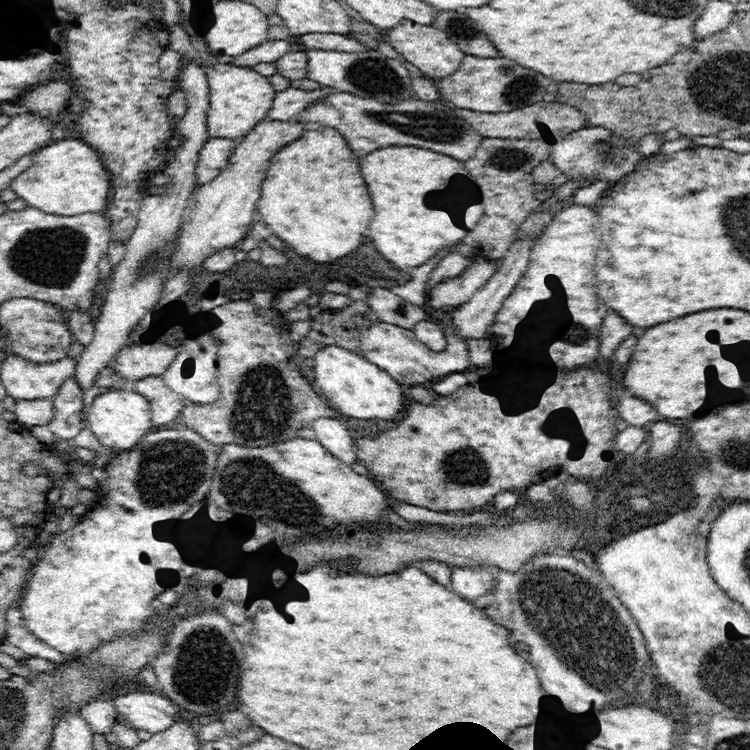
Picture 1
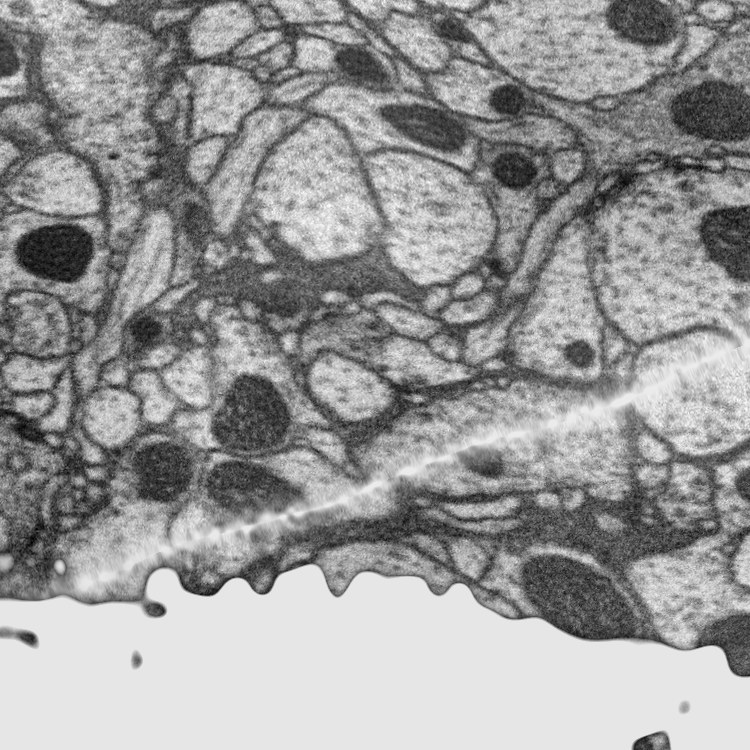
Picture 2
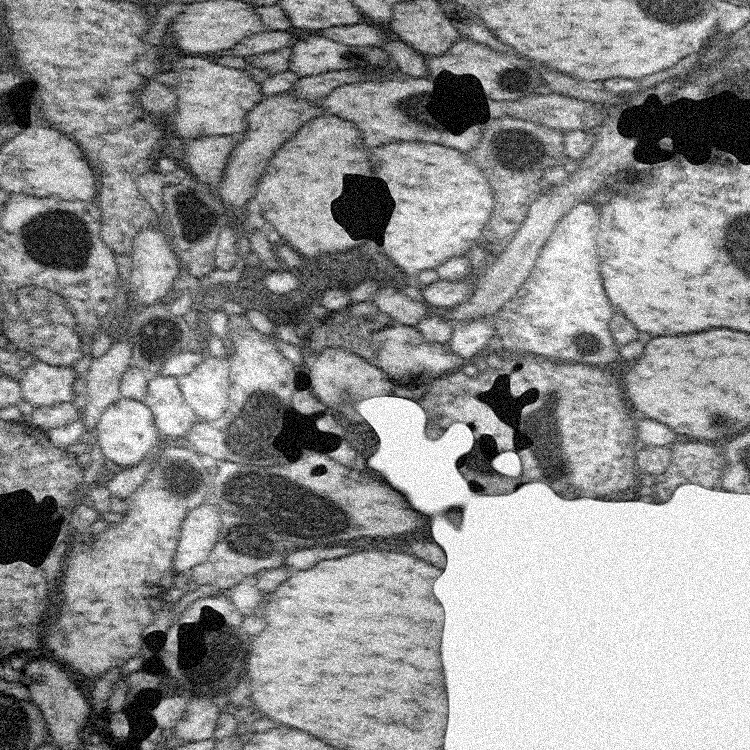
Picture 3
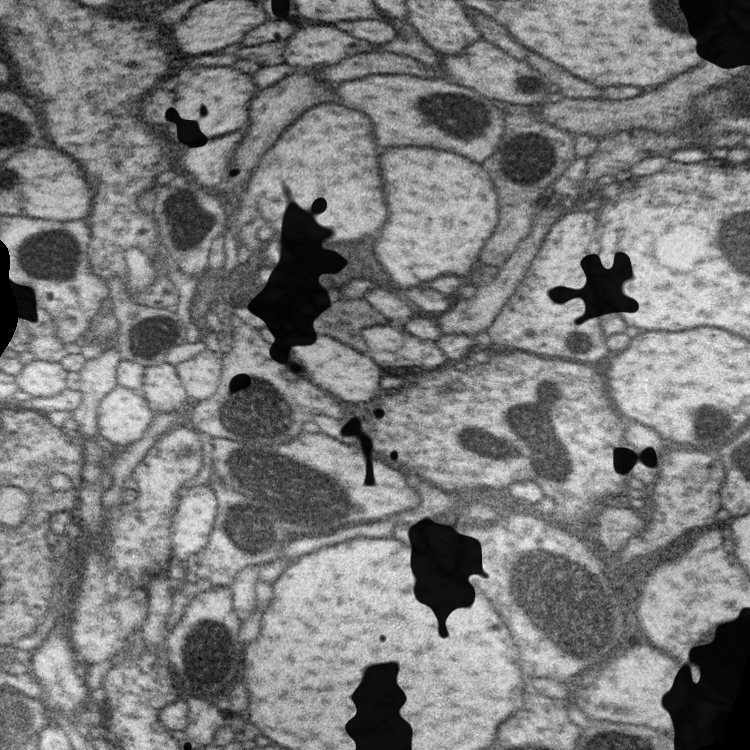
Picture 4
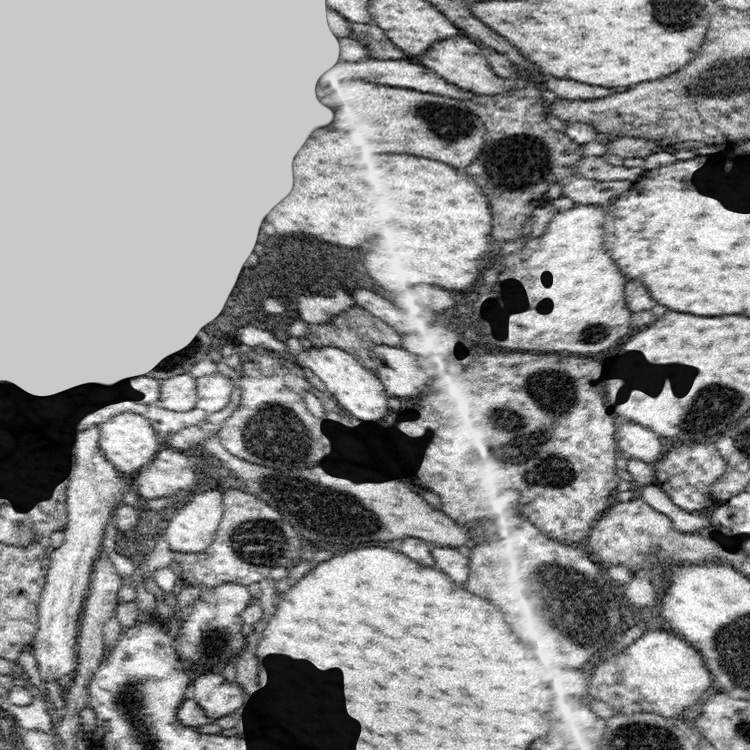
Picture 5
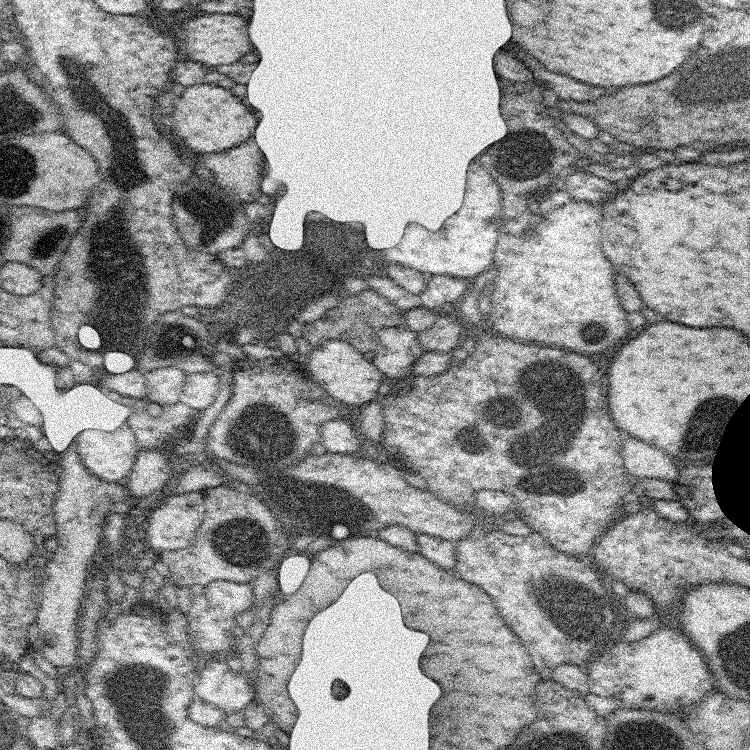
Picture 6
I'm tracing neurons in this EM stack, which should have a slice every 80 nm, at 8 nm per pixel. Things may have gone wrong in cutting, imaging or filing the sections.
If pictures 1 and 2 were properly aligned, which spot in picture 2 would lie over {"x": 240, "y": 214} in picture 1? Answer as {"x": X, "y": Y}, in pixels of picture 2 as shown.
{"x": 233, "y": 213}

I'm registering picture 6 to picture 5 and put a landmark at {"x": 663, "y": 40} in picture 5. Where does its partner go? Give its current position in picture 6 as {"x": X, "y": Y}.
{"x": 657, "y": 40}

